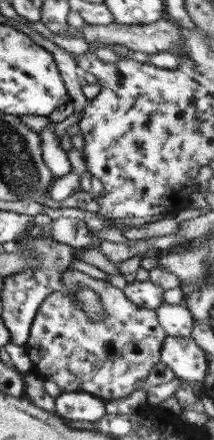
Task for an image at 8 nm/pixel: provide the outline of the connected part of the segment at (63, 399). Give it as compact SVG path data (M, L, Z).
M61 392L55 399L56 413L72 421L97 421L106 412L106 401L86 392Z

